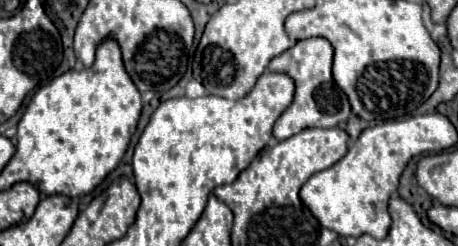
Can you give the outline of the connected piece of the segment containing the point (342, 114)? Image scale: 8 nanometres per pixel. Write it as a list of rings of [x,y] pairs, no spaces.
[[[312,37],[312,39],[298,41],[294,47],[290,47],[288,51],[284,51],[282,55],[278,55],[270,61],[270,65],[268,65],[270,71],[286,73],[296,83],[296,95],[294,95],[292,105],[274,123],[274,137],[278,141],[288,139],[310,127],[324,127],[324,129],[338,127],[338,125],[346,123],[348,117],[352,115],[346,93],[336,85],[336,81],[332,77],[332,53],[334,53],[334,49],[328,39]]]

